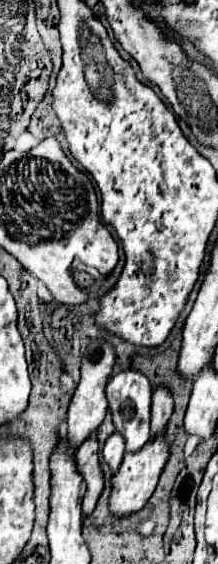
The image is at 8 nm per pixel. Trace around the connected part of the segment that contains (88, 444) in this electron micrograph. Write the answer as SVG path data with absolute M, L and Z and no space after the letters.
M97 435L83 441L77 449L77 469L87 483L87 493L83 497L83 515L89 515L95 509L95 503L103 491L103 471L99 465L99 445Z

